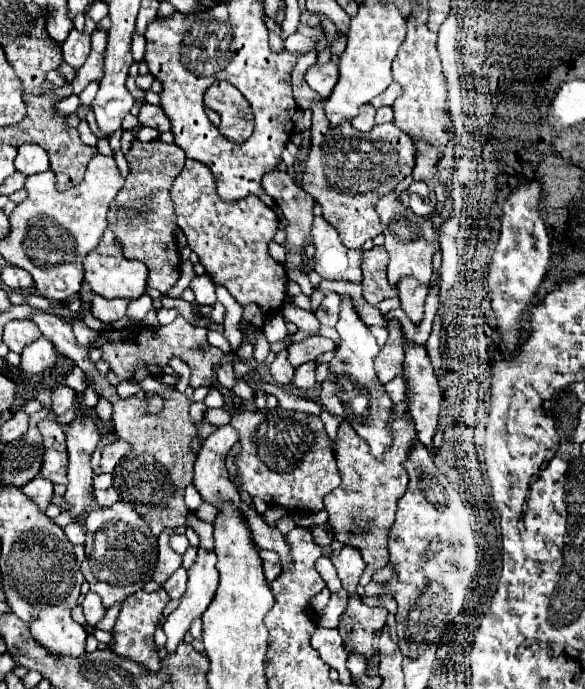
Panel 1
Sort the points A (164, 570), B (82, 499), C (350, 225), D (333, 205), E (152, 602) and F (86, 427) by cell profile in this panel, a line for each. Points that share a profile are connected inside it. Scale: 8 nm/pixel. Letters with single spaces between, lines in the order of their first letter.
A
B F
C D
E

